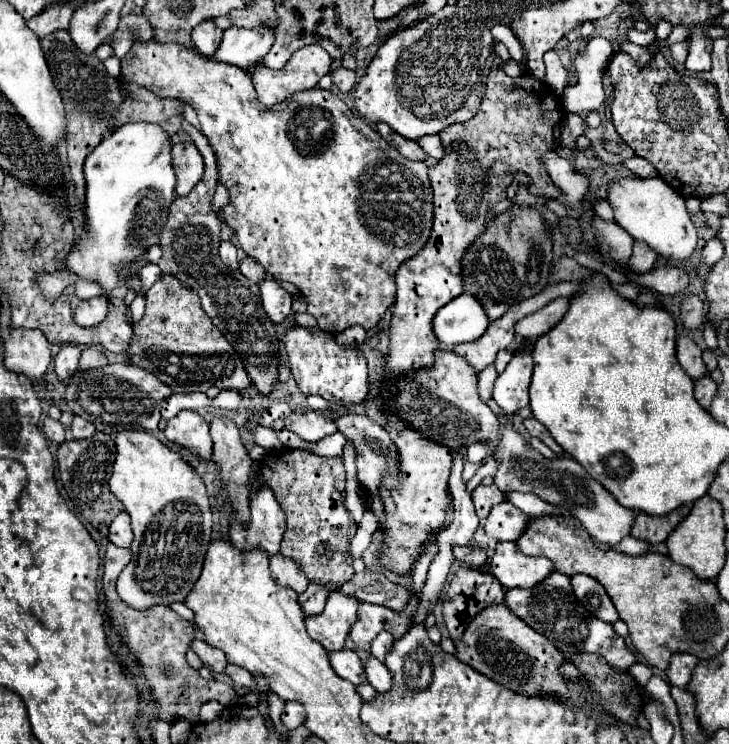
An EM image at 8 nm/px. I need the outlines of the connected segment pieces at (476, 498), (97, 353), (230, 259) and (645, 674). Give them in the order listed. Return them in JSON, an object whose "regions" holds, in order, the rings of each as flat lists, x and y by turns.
{"regions":[[[481,484,481,490,473,492,473,502,477,506,477,516,479,518,487,518,491,506,495,506,495,504,499,504,503,500,505,500,505,496,503,496,501,490,497,490,495,484,491,484,491,486]],[[89,346,83,350,81,362,79,362,79,370,89,370,89,368,97,368,107,364,107,356,103,354,103,350,99,350,97,346]],[[221,242,219,246,219,256,223,264,231,270,239,270,239,258,237,258,237,248,231,242]],[[637,662,637,664,633,664,631,668,629,668,629,674,641,684,641,686,645,686,647,682,649,682,649,678,653,676,653,672,651,672,651,668,647,666,647,664,641,664,641,662]]]}

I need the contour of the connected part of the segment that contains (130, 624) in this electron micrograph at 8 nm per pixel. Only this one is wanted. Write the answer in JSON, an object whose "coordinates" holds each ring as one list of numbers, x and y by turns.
{"coordinates":[[113,542,105,548,103,558,103,592,107,598,109,616,117,628,117,632,123,636,123,642,129,646,129,650,139,658,143,664,143,674,147,676,147,686,151,688,155,700,161,704,159,718,165,720,179,720,187,718,191,722,199,722,199,706,207,700,217,700,223,706,229,704,245,704,245,698,239,696,229,684,221,680,203,680,195,668,189,666,185,652,191,646,191,640,195,638,195,626,187,620,183,620,177,612,173,612,169,606,157,606,149,610,133,610,129,608,115,590,117,576,131,560,131,550,119,548]]}

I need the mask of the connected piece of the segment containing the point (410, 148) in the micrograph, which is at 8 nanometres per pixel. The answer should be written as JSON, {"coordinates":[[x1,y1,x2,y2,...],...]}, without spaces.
{"coordinates":[[377,122,375,124,375,130,381,134,381,138,385,138,391,146,395,146,403,156,411,158,411,160,423,160,427,158,427,154,419,148,417,142,411,142,409,138,403,138,401,134,395,134,385,122]]}

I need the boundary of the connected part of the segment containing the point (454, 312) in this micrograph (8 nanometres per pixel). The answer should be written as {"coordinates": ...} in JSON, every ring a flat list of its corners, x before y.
{"coordinates":[[461,294,447,302,433,318,433,332,441,348,451,350,457,344,475,342,485,334,489,318,471,294]]}

